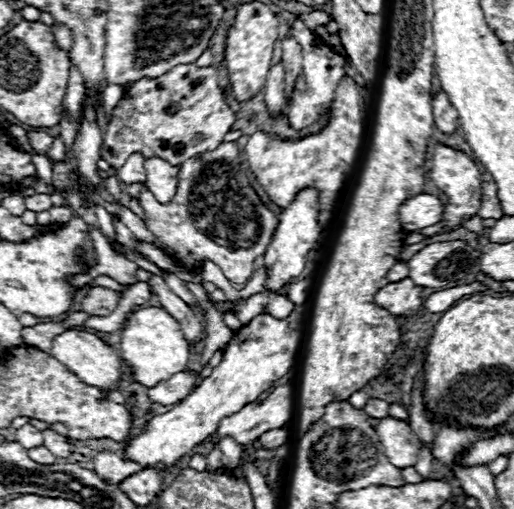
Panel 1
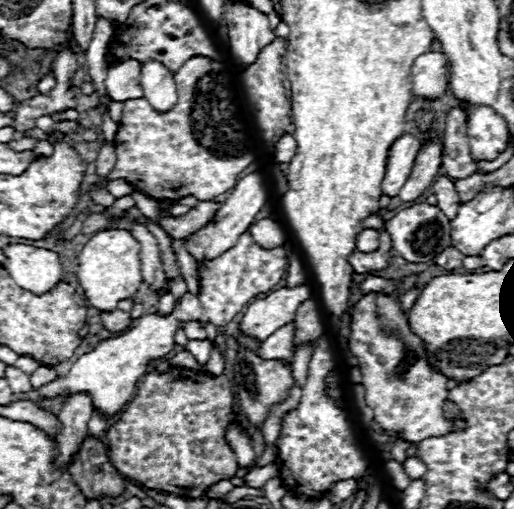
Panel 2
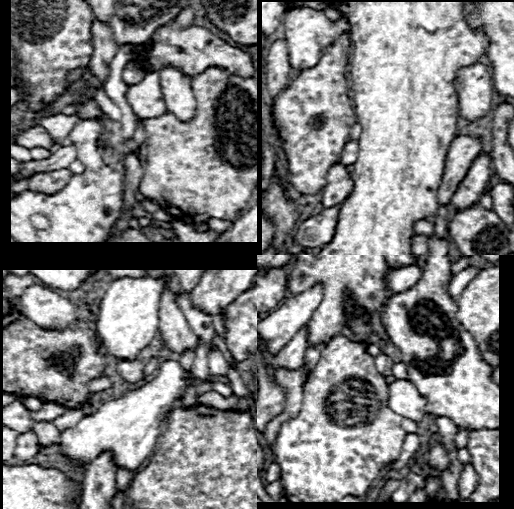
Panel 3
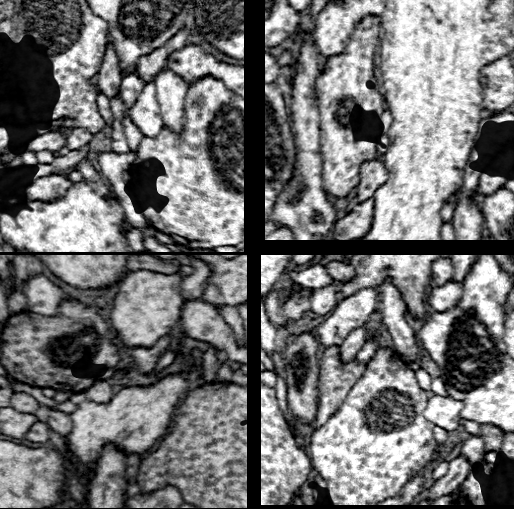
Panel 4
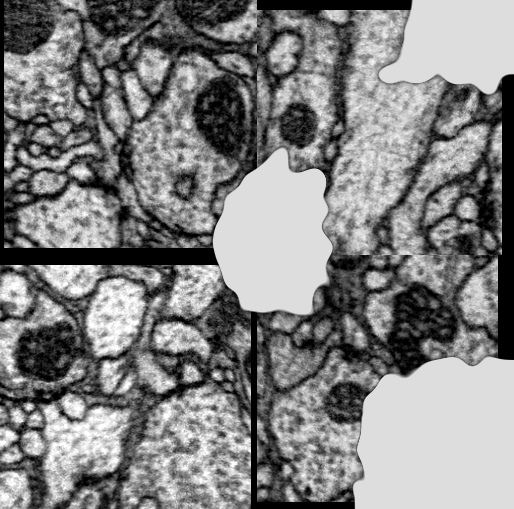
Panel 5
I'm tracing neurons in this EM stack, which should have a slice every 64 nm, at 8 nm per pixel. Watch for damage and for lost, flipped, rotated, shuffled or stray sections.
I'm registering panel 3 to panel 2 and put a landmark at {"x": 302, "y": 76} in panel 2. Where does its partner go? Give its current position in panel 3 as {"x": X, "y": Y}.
{"x": 365, "y": 77}

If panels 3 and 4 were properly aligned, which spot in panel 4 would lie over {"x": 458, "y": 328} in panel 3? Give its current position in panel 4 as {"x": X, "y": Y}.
{"x": 499, "y": 351}

